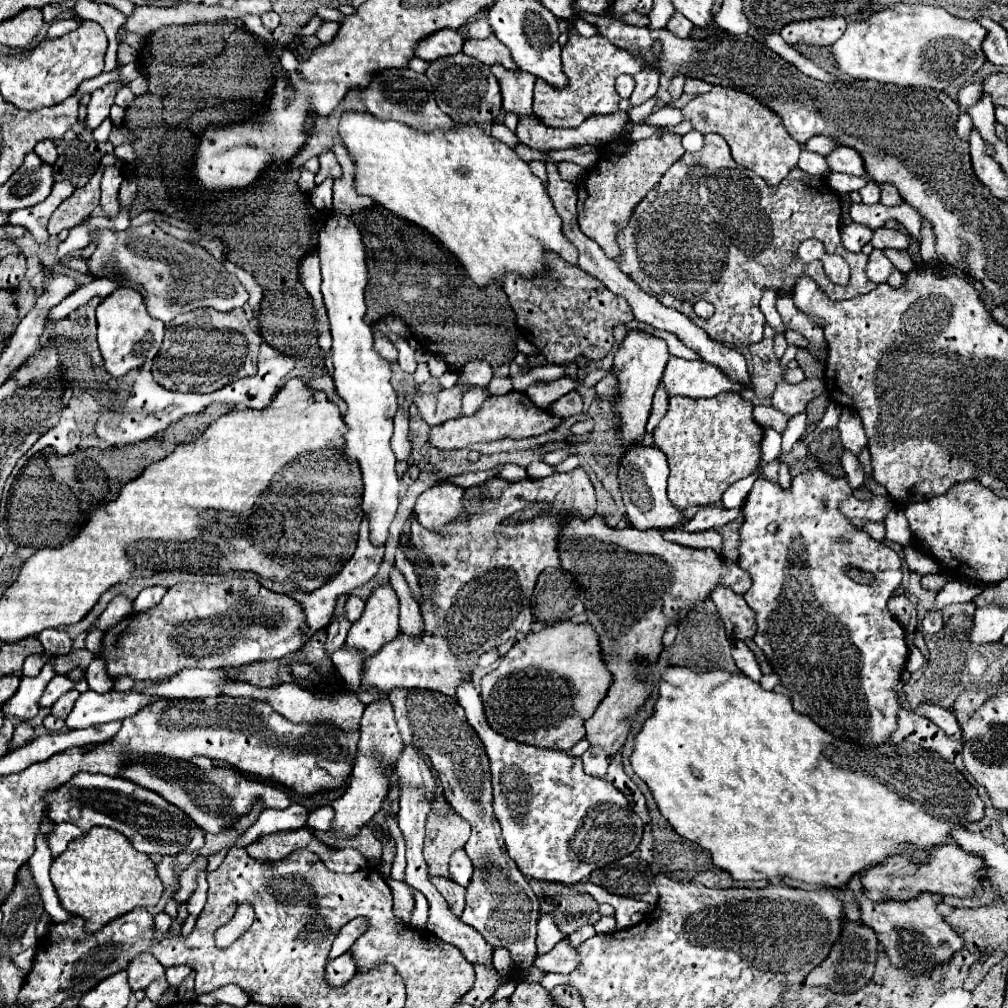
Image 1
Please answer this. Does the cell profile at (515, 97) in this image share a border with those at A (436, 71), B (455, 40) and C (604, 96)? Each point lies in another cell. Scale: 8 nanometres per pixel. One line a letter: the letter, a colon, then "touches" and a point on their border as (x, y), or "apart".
A: touches (499, 86)
B: apart
C: touches (532, 99)

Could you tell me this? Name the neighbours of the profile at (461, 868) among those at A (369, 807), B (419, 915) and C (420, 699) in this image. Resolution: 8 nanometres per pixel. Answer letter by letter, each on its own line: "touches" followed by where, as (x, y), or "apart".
A: apart
B: apart
C: touches (471, 863)

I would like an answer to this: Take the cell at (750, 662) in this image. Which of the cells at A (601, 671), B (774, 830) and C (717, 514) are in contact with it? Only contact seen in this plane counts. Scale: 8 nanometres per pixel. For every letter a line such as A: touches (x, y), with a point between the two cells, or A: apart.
A: apart
B: touches (748, 677)
C: apart

